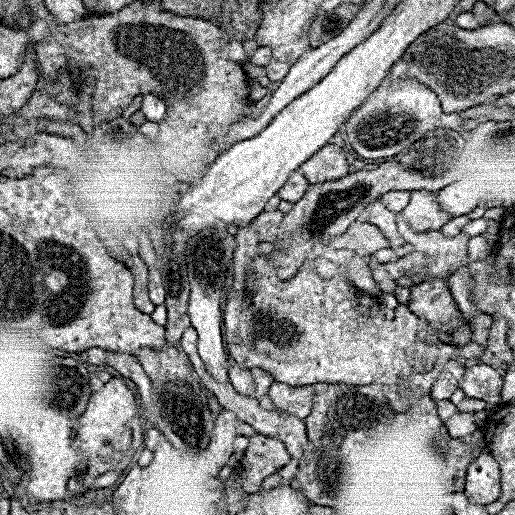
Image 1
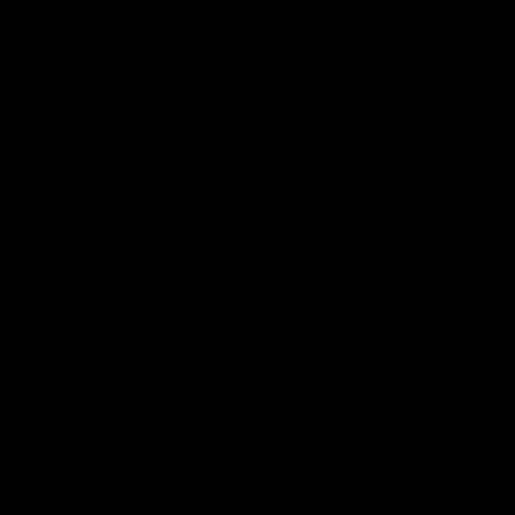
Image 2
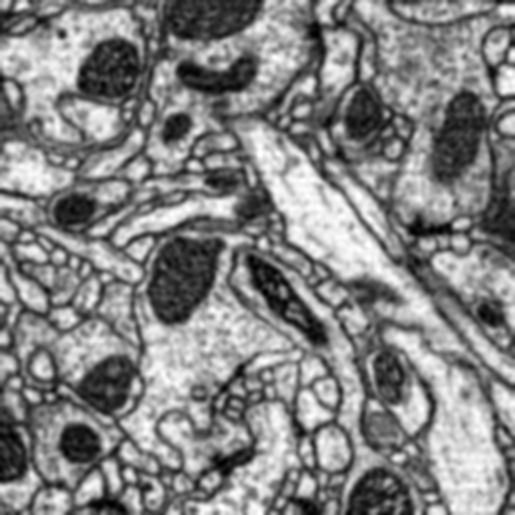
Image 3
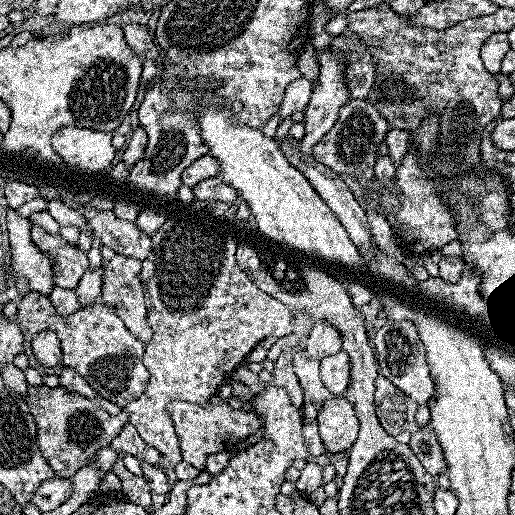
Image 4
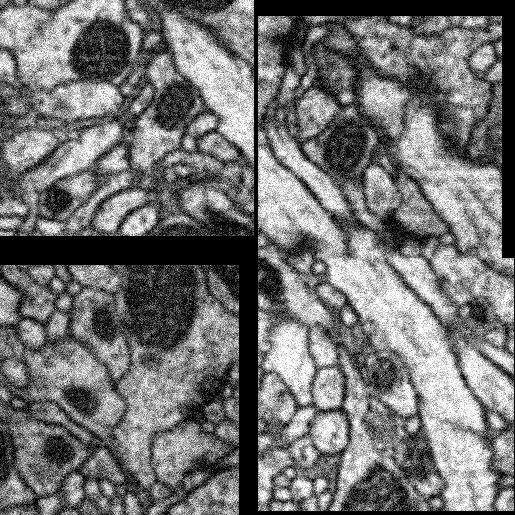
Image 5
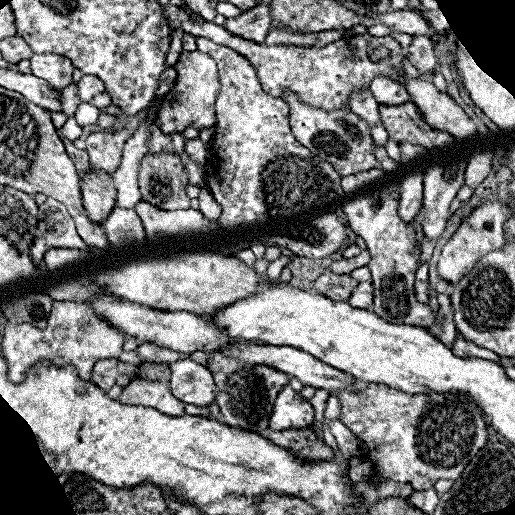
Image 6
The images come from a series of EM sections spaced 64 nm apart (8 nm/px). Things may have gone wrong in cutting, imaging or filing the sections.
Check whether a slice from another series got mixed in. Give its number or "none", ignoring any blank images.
none

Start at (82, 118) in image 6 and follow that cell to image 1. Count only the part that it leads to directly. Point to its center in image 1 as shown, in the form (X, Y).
(473, 227)

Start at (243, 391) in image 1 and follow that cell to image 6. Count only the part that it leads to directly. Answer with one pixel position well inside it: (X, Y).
(394, 253)

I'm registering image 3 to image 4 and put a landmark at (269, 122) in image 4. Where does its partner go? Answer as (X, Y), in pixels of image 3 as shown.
(275, 105)

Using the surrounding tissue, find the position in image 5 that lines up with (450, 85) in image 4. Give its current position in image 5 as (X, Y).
(440, 93)

